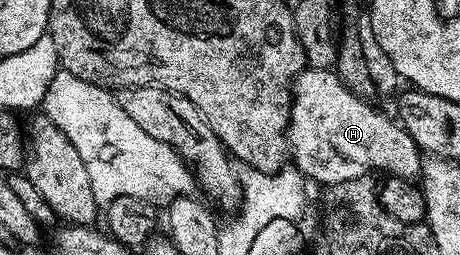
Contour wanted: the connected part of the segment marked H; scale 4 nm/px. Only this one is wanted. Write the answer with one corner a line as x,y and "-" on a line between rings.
306,67
304,72
297,75
291,85
293,102
289,114
289,151
296,171
305,177
306,181
313,180
320,186
332,186
339,182
358,179
360,176
385,172
389,176
398,176
400,180
413,182
421,175
422,149
417,147
411,134
396,119
376,112
369,105
368,99
355,95
337,77
336,71
328,68

